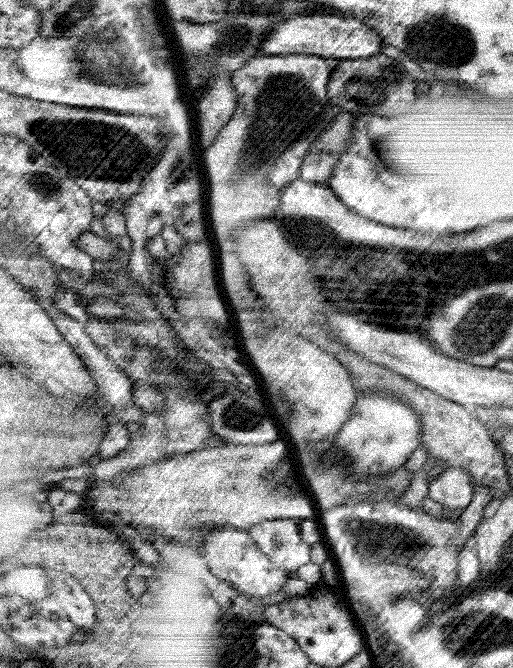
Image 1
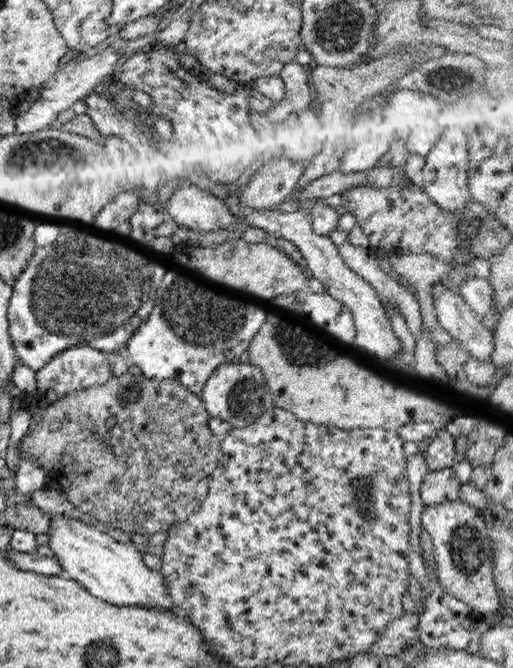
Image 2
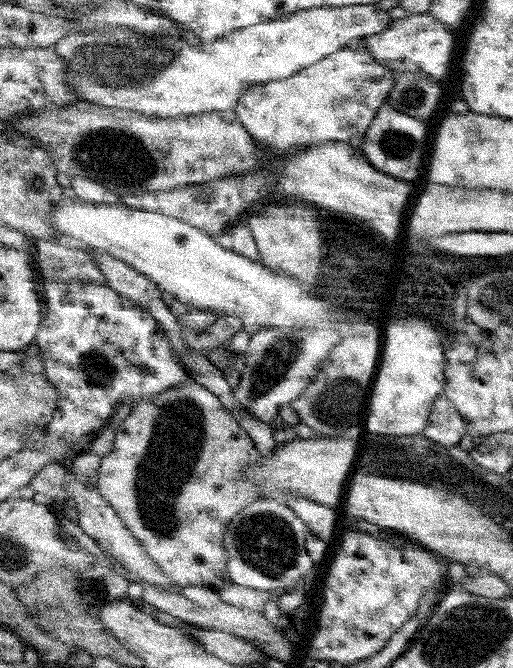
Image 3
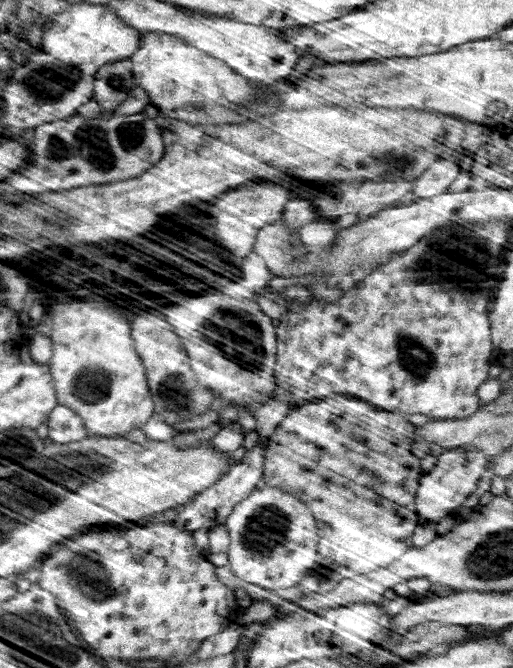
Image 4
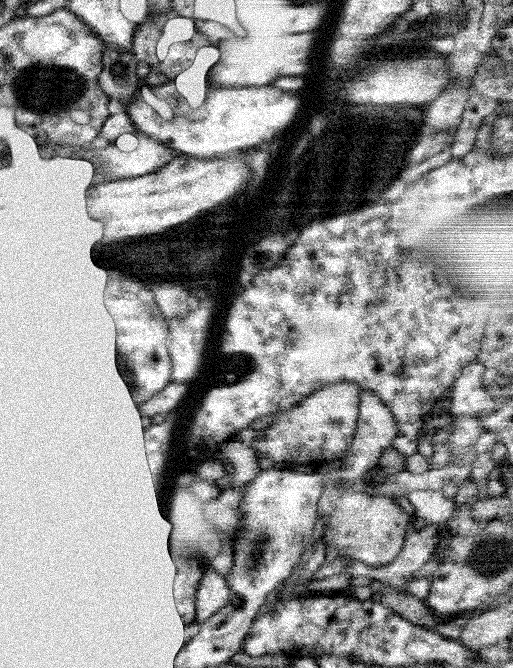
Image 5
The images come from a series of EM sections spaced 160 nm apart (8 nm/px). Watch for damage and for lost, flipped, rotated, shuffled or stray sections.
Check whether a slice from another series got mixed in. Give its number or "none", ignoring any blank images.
2

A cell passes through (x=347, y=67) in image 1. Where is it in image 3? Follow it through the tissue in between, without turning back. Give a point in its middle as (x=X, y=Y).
(x=419, y=95)

